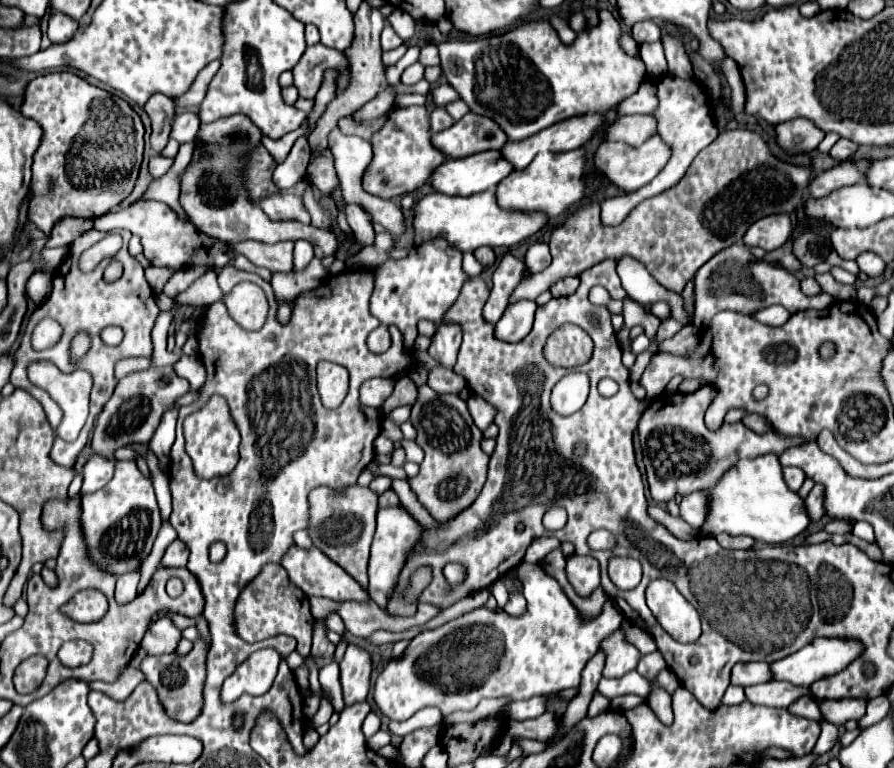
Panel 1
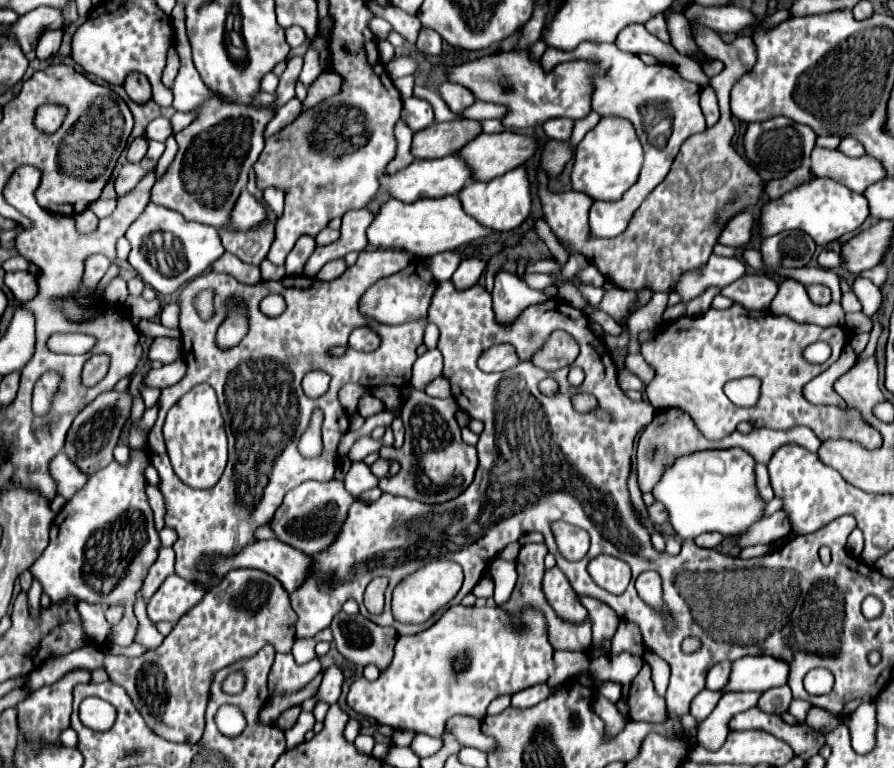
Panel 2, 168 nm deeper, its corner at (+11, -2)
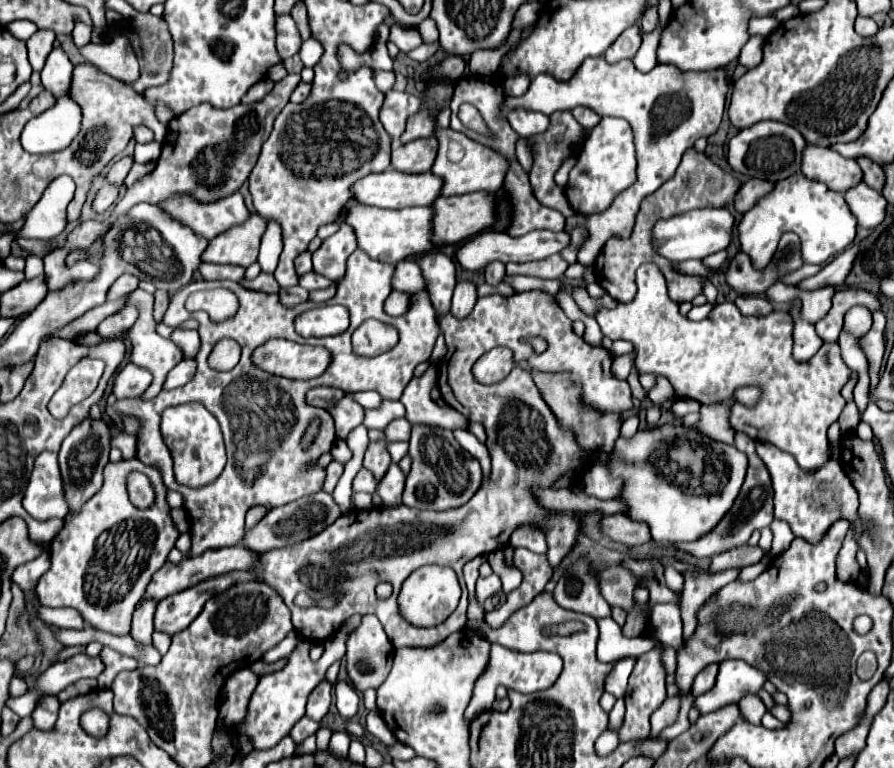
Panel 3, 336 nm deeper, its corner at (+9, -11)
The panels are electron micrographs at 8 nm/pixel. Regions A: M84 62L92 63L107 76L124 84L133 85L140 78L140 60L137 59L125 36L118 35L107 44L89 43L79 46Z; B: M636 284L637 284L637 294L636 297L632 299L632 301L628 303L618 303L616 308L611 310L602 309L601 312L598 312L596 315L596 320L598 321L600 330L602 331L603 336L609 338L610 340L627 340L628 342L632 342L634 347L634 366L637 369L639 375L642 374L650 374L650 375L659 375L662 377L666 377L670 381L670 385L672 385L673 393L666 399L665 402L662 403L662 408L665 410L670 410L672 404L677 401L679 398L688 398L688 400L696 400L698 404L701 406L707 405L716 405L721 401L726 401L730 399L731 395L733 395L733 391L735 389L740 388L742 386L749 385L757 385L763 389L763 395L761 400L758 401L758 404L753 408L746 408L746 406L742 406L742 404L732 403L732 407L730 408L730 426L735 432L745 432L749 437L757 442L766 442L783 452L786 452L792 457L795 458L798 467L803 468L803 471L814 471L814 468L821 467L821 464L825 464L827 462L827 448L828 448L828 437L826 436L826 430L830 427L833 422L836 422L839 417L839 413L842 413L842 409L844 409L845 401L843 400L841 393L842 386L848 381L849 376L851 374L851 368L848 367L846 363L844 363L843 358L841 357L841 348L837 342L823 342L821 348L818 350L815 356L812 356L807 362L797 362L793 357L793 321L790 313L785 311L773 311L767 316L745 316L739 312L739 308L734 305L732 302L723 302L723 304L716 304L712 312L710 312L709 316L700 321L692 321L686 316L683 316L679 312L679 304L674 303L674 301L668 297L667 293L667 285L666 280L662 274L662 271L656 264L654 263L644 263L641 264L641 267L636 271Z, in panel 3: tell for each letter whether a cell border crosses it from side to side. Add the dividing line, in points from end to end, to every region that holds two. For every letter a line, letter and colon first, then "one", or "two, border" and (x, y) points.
A: one
B: one

